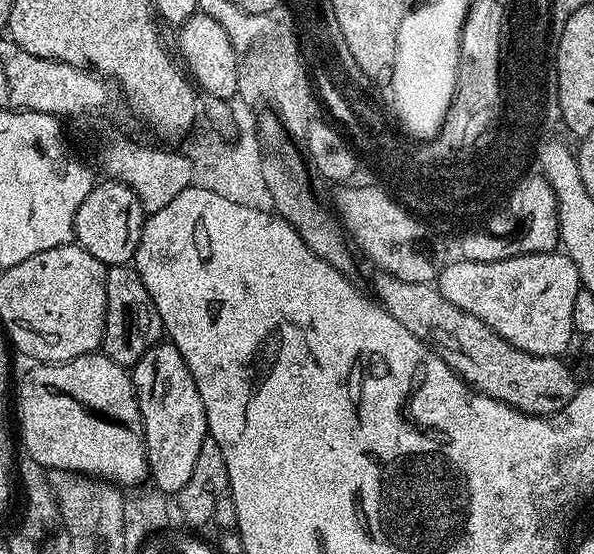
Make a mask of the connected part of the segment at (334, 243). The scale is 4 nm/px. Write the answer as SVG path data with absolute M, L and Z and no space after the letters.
M290 147L284 148L282 152L274 151L271 155L269 152L263 158L265 184L272 193L274 211L292 224L296 233L300 233L300 237L308 245L308 249L312 249L312 253L316 253L316 257L328 261L328 265L332 265L332 269L347 273L353 272L354 255L344 243L339 229L330 220L325 209L318 207L314 191L306 179L305 168L307 169L307 166L304 164L303 156L301 159Z

